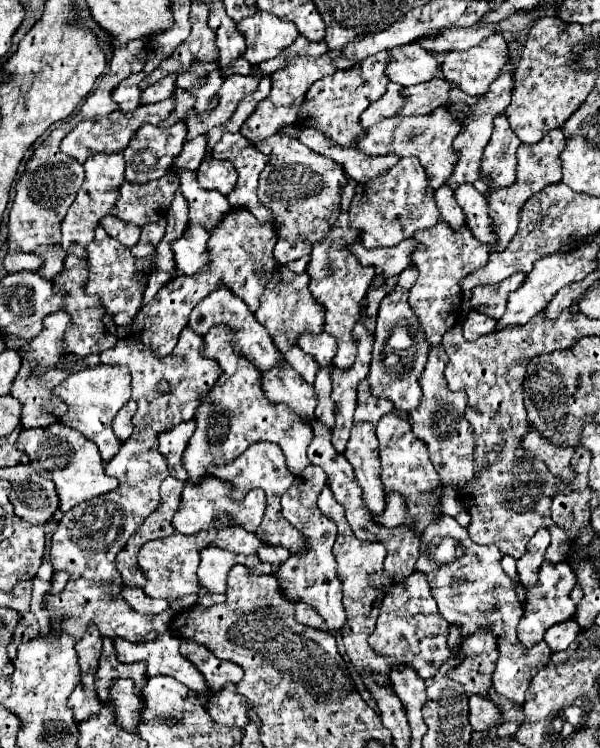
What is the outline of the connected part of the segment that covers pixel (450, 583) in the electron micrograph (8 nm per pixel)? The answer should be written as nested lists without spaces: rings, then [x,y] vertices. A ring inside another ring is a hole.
[[[442,515],[442,519],[438,519],[438,523],[426,527],[426,531],[422,531],[422,553],[416,561],[416,571],[422,571],[428,577],[432,595],[438,601],[438,609],[448,623],[456,621],[462,627],[462,633],[466,637],[478,629],[486,629],[486,631],[494,633],[500,657],[496,661],[496,671],[492,675],[492,681],[500,695],[506,695],[506,699],[508,697],[514,699],[514,703],[522,703],[530,681],[550,660],[550,649],[544,641],[536,643],[530,649],[526,649],[518,641],[516,627],[518,627],[518,621],[520,621],[524,609],[516,597],[514,581],[500,567],[500,559],[502,559],[502,553],[498,551],[498,547],[474,543],[470,539],[466,527],[458,525],[456,519]],[[446,535],[456,541],[458,555],[452,563],[438,567],[438,563],[428,555],[428,545],[432,543],[434,537],[446,537]]]

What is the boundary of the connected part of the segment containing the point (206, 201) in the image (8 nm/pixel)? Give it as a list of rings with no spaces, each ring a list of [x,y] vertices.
[[[182,169],[178,173],[180,189],[190,207],[190,223],[198,223],[208,231],[214,231],[214,225],[230,211],[228,199],[218,191],[206,191],[196,185],[196,173]]]

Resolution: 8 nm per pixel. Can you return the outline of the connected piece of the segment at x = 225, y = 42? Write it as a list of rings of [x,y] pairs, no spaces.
[[[222,1],[214,3],[210,13],[212,15],[208,19],[208,25],[212,31],[216,31],[216,45],[220,49],[219,65],[225,67],[244,53],[246,45],[244,45],[242,35],[238,35],[236,23],[226,15]]]

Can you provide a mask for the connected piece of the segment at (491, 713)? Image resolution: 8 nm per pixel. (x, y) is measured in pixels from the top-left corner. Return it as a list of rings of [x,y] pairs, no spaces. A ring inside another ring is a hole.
[[[470,697],[470,725],[474,731],[486,731],[500,723],[500,711],[484,697]]]

